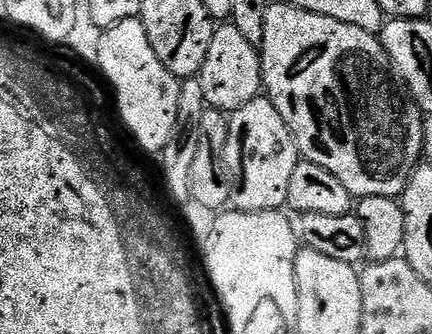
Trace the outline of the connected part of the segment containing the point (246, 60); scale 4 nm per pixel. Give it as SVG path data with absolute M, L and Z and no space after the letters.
M221 23L210 42L210 54L206 54L206 62L198 78L202 82L202 94L207 107L225 114L236 112L246 106L246 102L257 99L262 92L257 45L246 42L246 38L242 38L242 33L232 23Z

